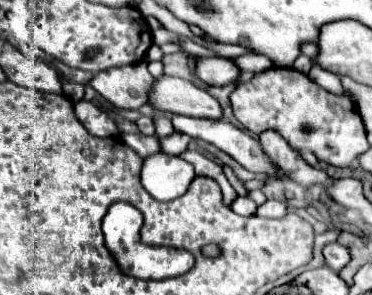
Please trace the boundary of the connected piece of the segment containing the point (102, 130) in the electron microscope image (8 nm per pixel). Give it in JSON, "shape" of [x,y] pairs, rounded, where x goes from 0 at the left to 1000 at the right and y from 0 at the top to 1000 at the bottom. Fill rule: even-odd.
{"shape":[[[210,339],[199,366],[204,366],[204,393],[226,414],[226,427],[242,441],[247,461],[317,461],[312,414],[285,380],[274,380],[258,353],[237,339]]]}

